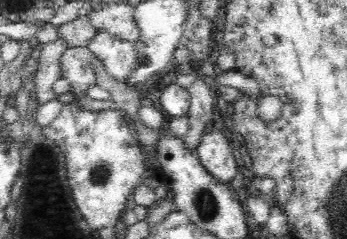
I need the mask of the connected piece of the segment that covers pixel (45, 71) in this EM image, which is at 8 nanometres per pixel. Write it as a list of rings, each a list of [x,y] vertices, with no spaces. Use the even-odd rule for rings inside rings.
[[[58,37],[55,41],[42,44],[41,47],[40,60],[35,72],[35,89],[33,92],[40,105],[56,98],[52,86],[56,84],[56,80],[60,80],[59,62],[61,52],[68,46]]]

